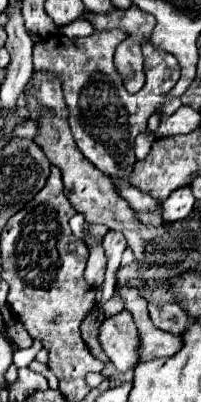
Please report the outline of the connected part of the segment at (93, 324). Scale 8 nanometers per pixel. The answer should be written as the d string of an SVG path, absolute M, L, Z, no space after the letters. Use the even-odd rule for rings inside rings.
M95 307L82 321L80 330L84 341L88 345L90 352L92 352L92 355L106 363L108 362L108 357L97 341L98 328L104 318L102 310Z

